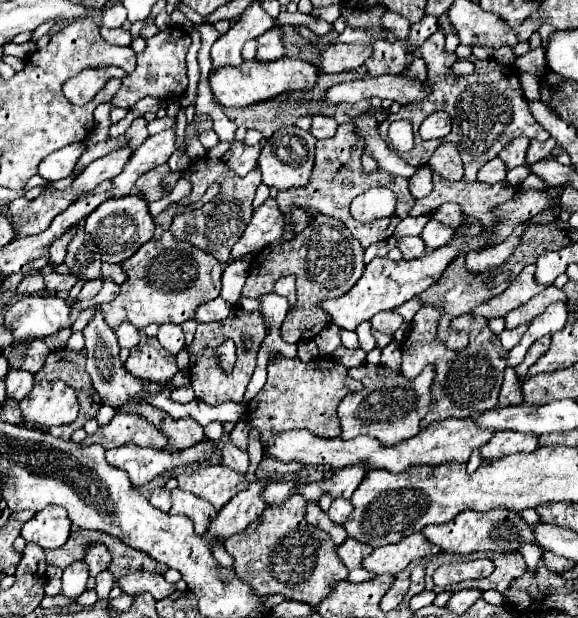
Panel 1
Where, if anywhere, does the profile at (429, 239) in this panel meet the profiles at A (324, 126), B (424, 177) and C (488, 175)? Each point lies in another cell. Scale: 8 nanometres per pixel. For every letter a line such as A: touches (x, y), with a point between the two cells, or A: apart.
A: apart
B: apart
C: apart

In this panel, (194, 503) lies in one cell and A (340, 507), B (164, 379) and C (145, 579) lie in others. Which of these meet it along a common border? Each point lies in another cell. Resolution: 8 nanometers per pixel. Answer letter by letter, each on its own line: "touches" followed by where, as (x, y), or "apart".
A: apart
B: apart
C: apart

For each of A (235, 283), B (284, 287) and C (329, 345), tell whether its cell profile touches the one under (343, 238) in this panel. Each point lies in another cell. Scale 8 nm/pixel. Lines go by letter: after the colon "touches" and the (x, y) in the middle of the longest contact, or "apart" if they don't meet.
A: touches (246, 277)
B: touches (294, 287)
C: touches (322, 331)

